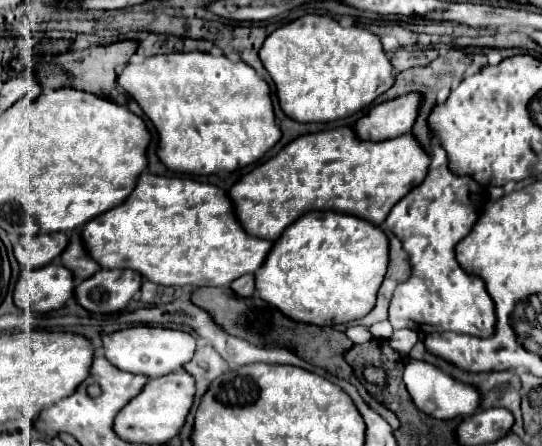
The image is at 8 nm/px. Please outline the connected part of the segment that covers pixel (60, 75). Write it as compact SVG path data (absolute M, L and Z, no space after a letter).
M121 40L121 42L109 44L109 46L93 46L93 48L87 48L81 52L69 52L69 54L59 56L57 62L51 62L49 70L43 70L43 76L39 82L43 84L43 88L73 86L73 88L79 88L83 92L93 92L97 96L115 100L117 104L125 104L125 98L115 88L115 76L117 76L115 66L119 62L125 64L127 58L131 58L131 54L135 54L135 50L137 50L137 42Z

